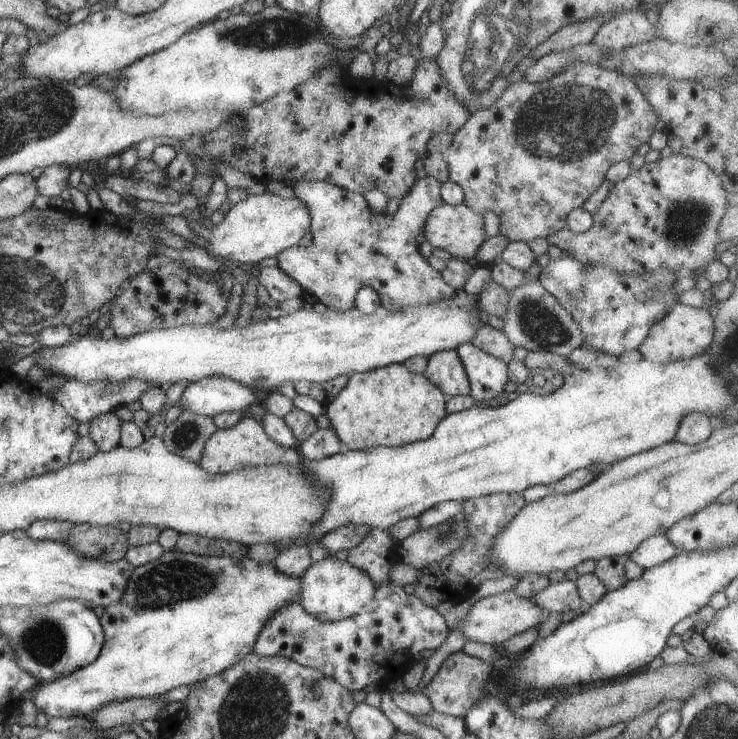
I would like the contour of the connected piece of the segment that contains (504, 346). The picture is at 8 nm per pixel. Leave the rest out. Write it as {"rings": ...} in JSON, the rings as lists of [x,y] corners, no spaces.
{"rings":[[[481,324],[481,328],[473,334],[471,344],[483,350],[485,354],[498,358],[504,363],[513,359],[515,347],[507,340],[504,331],[492,328],[489,324]]]}

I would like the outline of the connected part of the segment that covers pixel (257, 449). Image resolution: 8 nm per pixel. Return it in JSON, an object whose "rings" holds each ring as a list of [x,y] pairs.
{"rings":[[[244,413],[233,426],[216,429],[203,445],[198,464],[203,470],[213,474],[225,474],[247,467],[261,465],[298,466],[299,458],[294,448],[281,448],[271,440],[258,419]]]}

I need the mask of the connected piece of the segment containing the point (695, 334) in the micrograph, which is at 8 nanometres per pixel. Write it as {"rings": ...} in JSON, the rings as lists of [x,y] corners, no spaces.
{"rings":[[[675,303],[663,318],[659,318],[659,322],[649,328],[647,336],[637,346],[637,351],[641,354],[641,359],[657,364],[691,358],[708,348],[713,336],[713,322],[714,318],[709,315],[707,309]]]}

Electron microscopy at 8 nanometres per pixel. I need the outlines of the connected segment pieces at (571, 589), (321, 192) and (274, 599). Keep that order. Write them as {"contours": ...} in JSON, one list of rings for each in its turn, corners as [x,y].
{"contours":[[[[563,579],[559,582],[550,582],[541,592],[530,598],[537,608],[545,614],[549,612],[571,612],[582,608],[582,600],[577,592],[574,581]]],[[[425,176],[411,185],[411,188],[400,198],[399,206],[393,214],[373,214],[365,202],[362,194],[343,190],[328,182],[315,181],[296,182],[292,186],[294,196],[297,197],[305,208],[309,210],[309,224],[311,240],[307,246],[293,246],[283,250],[275,258],[278,267],[288,274],[301,286],[304,293],[313,296],[317,306],[333,312],[343,312],[353,307],[355,292],[361,286],[369,286],[379,294],[380,305],[391,312],[411,306],[423,306],[431,302],[450,300],[455,296],[452,289],[442,277],[440,272],[433,270],[426,258],[421,256],[418,246],[421,230],[425,226],[429,210],[439,206],[443,201],[439,195],[440,182],[435,178]]],[[[165,550],[154,561],[134,567],[127,580],[127,590],[115,605],[103,608],[99,618],[104,643],[99,656],[67,676],[50,683],[39,683],[31,692],[36,713],[50,718],[85,716],[107,702],[129,698],[147,698],[175,688],[201,682],[235,664],[252,652],[255,637],[265,622],[283,604],[299,602],[299,578],[283,576],[272,563],[255,562],[247,557],[199,556]]]]}

